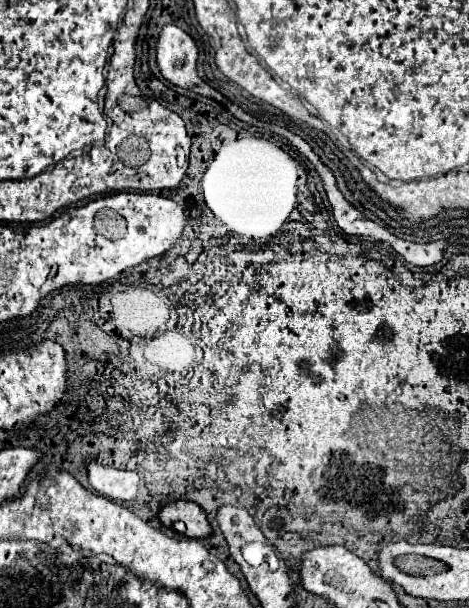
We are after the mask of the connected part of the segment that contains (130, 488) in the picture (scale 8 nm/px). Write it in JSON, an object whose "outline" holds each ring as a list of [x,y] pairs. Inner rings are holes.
{"outline":[[[89,463],[89,483],[99,495],[115,501],[133,501],[139,487],[139,475],[127,469],[103,467],[99,463]]]}

